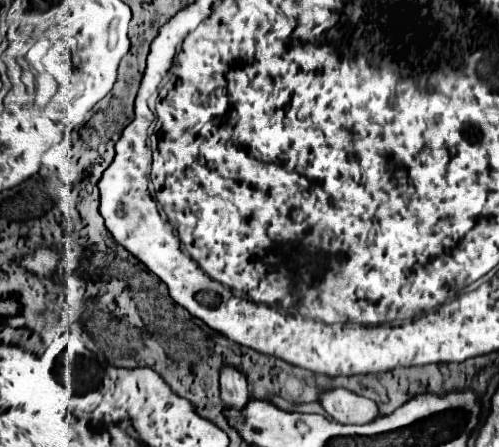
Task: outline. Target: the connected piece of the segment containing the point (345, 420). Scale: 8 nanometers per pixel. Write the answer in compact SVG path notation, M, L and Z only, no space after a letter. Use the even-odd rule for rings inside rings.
M329 389L321 393L321 405L337 423L343 425L363 425L379 417L375 401L355 395L347 389Z

